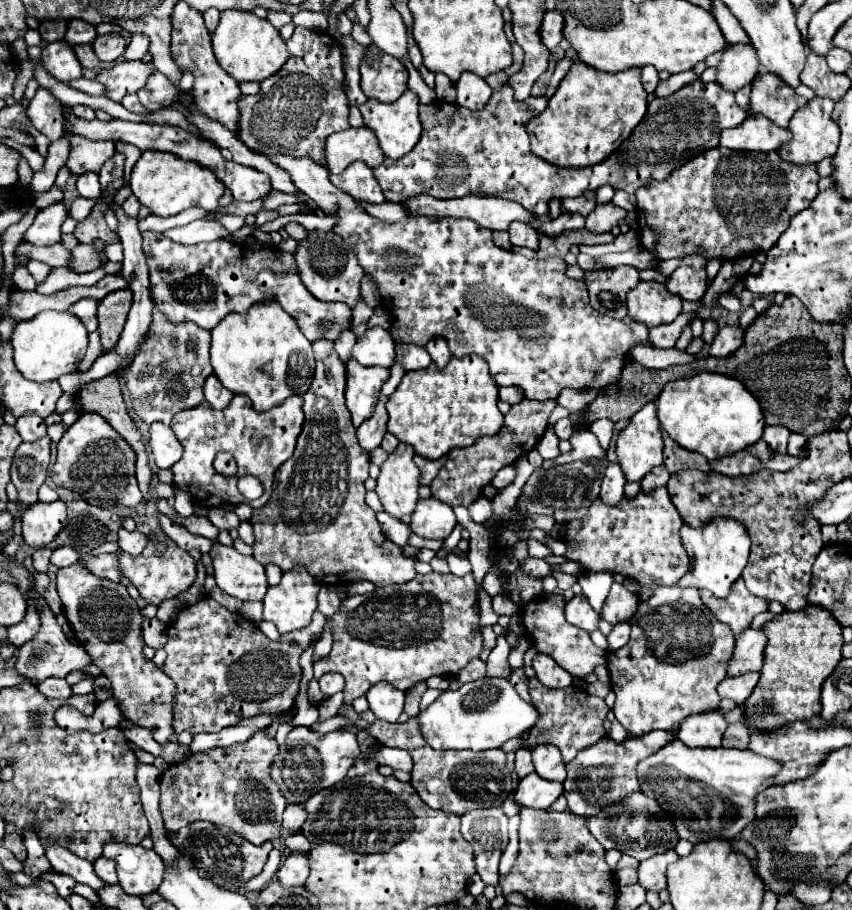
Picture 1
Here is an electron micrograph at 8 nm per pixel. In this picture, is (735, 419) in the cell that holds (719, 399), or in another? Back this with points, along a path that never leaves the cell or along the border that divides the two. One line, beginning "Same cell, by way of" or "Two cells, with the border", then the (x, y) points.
Same cell, by way of (721, 416)

